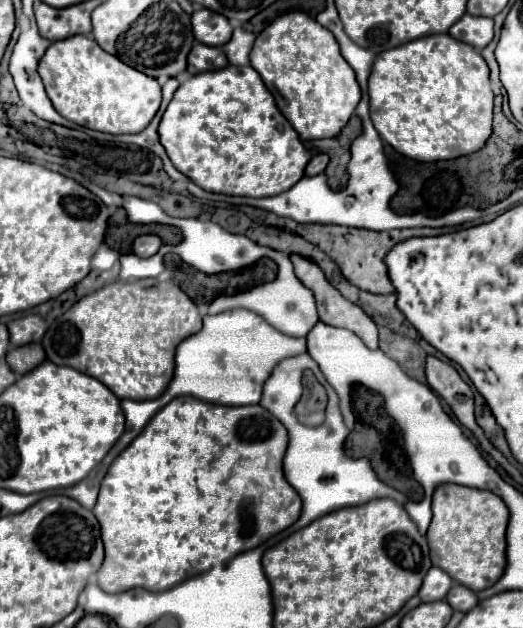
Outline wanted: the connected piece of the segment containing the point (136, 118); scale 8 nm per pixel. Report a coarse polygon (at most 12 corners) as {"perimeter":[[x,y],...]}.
{"perimeter":[[83,35],[51,43],[39,75],[59,115],[139,133],[161,87]]}

